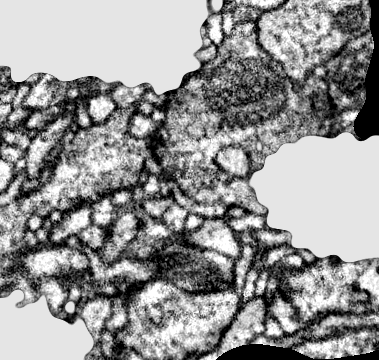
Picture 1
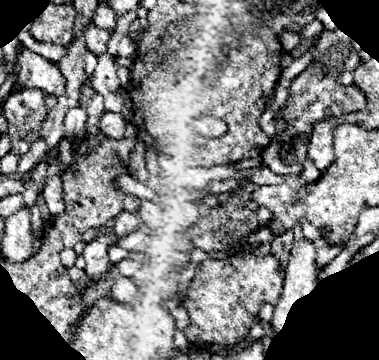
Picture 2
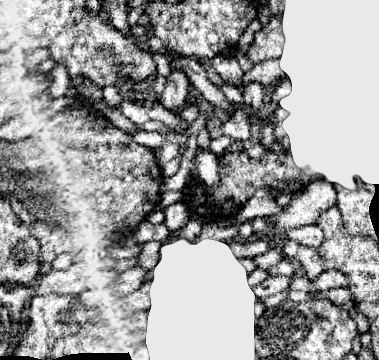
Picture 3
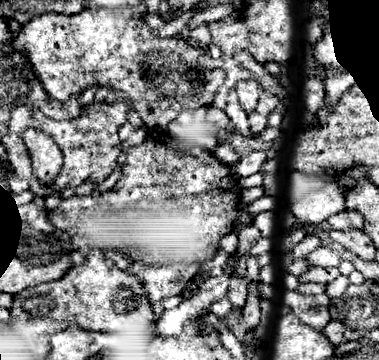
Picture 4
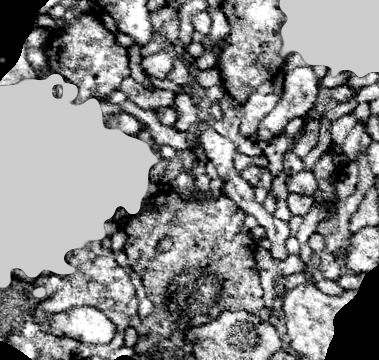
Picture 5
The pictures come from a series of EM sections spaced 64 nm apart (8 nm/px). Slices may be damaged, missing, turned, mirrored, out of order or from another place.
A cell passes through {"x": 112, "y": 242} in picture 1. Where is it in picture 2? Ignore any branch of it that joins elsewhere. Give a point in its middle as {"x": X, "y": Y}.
{"x": 150, "y": 210}

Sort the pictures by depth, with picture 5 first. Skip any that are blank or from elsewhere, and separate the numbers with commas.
5, 4, 3, 2, 1

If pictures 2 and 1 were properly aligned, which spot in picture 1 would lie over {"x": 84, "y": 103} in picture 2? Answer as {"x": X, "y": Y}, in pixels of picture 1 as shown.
{"x": 120, "y": 93}

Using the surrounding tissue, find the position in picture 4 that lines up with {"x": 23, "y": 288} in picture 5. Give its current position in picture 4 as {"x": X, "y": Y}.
{"x": 37, "y": 88}

